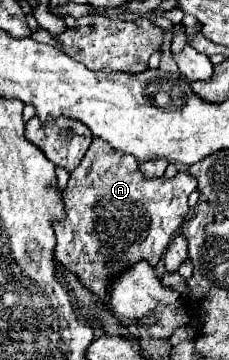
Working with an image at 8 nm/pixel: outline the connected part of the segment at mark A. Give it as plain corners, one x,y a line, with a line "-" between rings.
93,138
93,142
91,142
91,146
89,146
87,154
83,156
81,164
71,172
71,176
69,176
69,184
67,184
67,188
63,190
63,202
65,202
67,218
65,218
63,222
57,222
57,224
55,224
55,236
57,236
57,240
61,242
61,244
57,244
57,254
55,254
57,262
59,262
67,272
75,274
75,276
77,276
77,280
79,280
85,288
89,288
89,290
91,290
99,300
107,302
111,280
115,280
121,272
129,270
131,266
135,266
135,264
137,264
137,262
141,262
141,260
147,260
151,266
155,266
155,264
161,260
161,256
163,256
163,252
167,250
169,242
173,240
173,236
175,236
175,234
177,234
177,230
181,228
183,220
189,216
187,198
189,198
189,194
191,194
195,188
197,188
197,180
193,180
193,176
191,176
191,174
187,174
187,172
177,172
177,176
175,176
175,178
171,178
171,180
169,180
169,178
145,180
145,178
141,176
137,167
137,160
133,160
133,156
125,156
123,152
117,152
115,148
111,148
105,140
97,140
97,138

